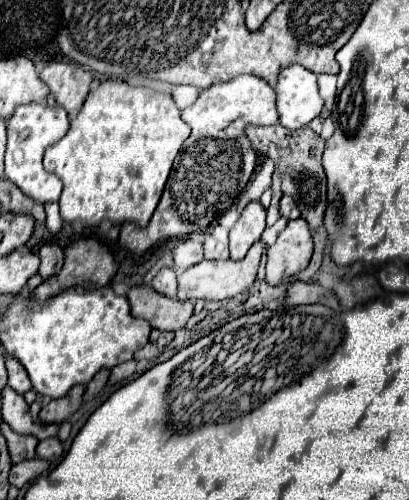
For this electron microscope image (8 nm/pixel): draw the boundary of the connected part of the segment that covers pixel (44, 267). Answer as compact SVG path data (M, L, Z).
M46 244L40 248L40 270L38 274L46 280L50 276L54 276L56 272L62 270L62 262L64 262L64 254L56 244Z

